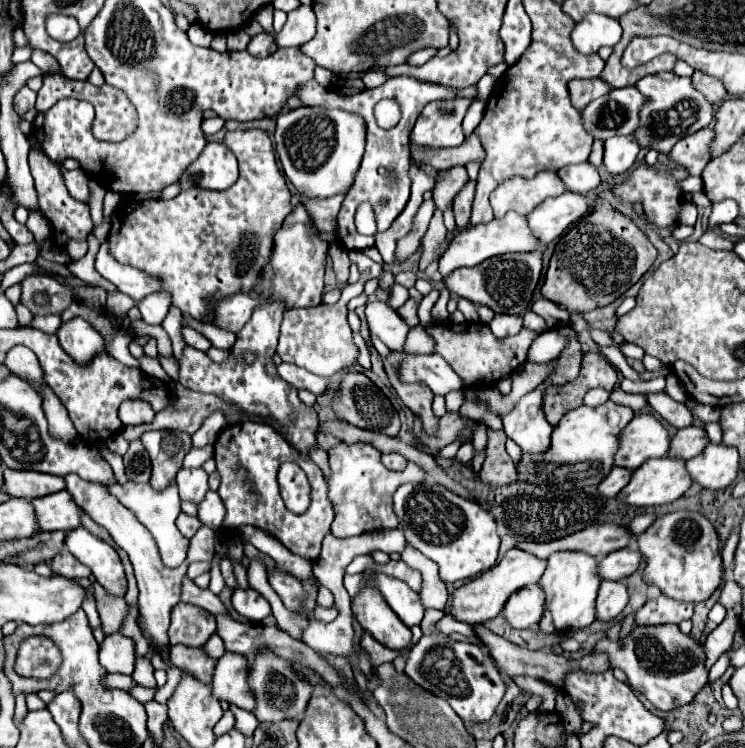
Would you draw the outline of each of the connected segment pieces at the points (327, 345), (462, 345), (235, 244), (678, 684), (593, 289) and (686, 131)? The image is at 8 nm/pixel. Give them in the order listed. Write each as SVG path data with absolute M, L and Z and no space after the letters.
M350 251L348 253L350 259L358 259L358 269L362 273L360 281L354 285L344 285L342 289L342 297L336 305L326 305L320 303L316 307L304 307L304 309L288 309L284 313L284 321L282 321L282 331L280 331L280 343L278 343L278 355L284 363L294 363L298 367L304 367L308 371L312 371L314 375L322 375L322 377L330 377L334 373L346 371L356 363L356 347L352 343L352 331L348 325L348 309L346 303L360 295L364 289L364 281L366 279L374 279L380 277L382 273L382 265L372 263L372 259L366 259L366 255L362 251Z
M472 321L462 323L462 325L454 325L454 323L434 325L434 327L428 327L426 331L436 341L436 353L444 353L444 359L452 365L452 369L460 375L460 379L464 379L466 387L492 387L492 385L496 385L504 373L512 373L520 365L526 363L528 347L538 337L536 331L530 331L524 327L514 337L496 339L488 325L472 323Z
M228 131L224 143L236 153L240 165L238 181L226 191L202 191L190 189L180 193L170 201L138 199L124 203L112 217L112 229L108 235L110 253L116 261L136 267L162 281L160 291L170 293L172 307L180 309L182 315L204 321L216 317L216 303L234 293L250 293L256 289L258 279L262 279L266 265L270 263L274 235L282 227L286 215L292 211L290 191L286 187L284 175L276 167L274 145L266 131Z
M636 625L624 639L600 639L592 653L608 655L610 667L622 669L628 675L630 687L644 695L660 711L672 711L690 703L708 683L704 645L698 643L692 635L682 633L678 625Z
M596 197L594 211L560 237L546 273L546 285L542 285L542 297L546 295L546 299L570 313L594 311L622 297L652 267L656 257L656 247L634 221L618 213L602 197Z
M654 73L642 77L636 87L646 97L642 107L642 125L636 131L636 139L640 147L654 147L660 153L668 153L680 139L708 127L714 119L712 103L692 87L690 77L678 77L674 73Z

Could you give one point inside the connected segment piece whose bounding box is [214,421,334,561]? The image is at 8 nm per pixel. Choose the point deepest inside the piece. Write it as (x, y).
(248, 454)

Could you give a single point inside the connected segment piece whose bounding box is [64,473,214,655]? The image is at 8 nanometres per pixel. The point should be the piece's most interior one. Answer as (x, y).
(159, 586)

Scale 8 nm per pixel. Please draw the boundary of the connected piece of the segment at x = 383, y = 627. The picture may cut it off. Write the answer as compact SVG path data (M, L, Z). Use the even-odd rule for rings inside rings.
M364 589L358 597L354 597L352 611L364 631L368 631L384 647L400 651L412 643L410 629L396 619L394 611L386 607L382 595L374 589Z

